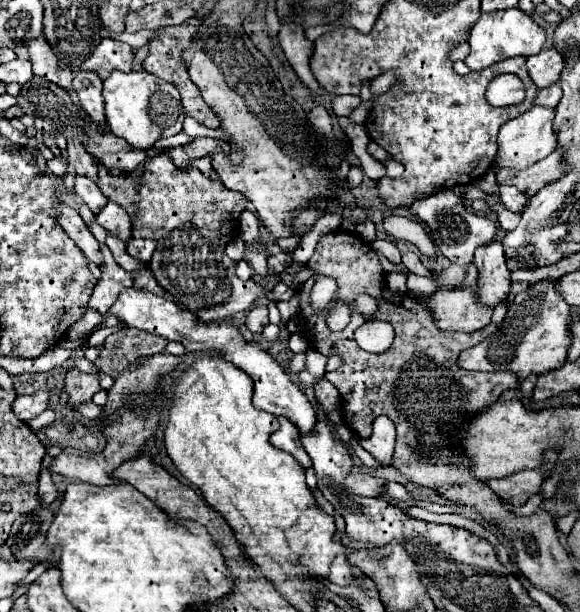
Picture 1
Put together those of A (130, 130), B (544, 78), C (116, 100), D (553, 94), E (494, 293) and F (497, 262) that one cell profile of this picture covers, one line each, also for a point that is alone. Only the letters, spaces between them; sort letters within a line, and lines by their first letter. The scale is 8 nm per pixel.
A C
B
D
E F

